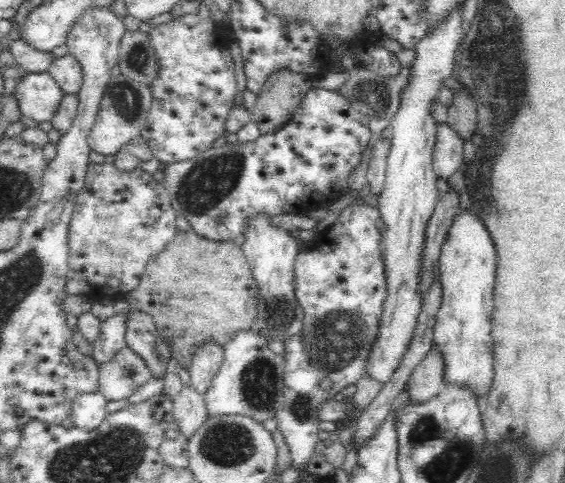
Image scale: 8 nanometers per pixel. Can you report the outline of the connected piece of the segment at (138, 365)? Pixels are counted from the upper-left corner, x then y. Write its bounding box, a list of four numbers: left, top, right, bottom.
[98,346,153,402]

